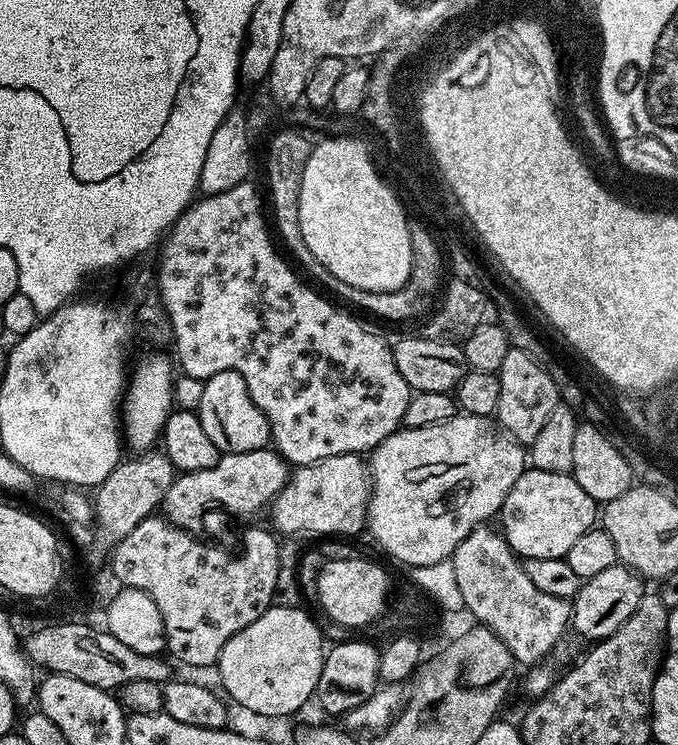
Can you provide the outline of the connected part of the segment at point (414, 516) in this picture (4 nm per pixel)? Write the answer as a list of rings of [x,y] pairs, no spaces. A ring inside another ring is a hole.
[[[458,414],[450,422],[421,428],[401,427],[370,453],[372,496],[368,500],[367,531],[396,560],[412,568],[431,566],[449,559],[455,548],[488,520],[506,502],[506,494],[526,470],[526,448],[495,419]]]

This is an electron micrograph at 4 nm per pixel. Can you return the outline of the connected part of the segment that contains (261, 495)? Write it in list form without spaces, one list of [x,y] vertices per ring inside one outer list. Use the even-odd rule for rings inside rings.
[[[271,447],[250,450],[246,454],[224,454],[210,470],[182,472],[172,481],[162,505],[162,515],[174,526],[195,533],[207,512],[222,511],[229,518],[256,516],[267,509],[288,487],[290,465]]]

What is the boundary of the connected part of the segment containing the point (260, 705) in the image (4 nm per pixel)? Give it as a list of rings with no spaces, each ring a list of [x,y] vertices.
[[[270,607],[257,620],[250,622],[246,630],[238,630],[238,634],[234,634],[234,638],[222,646],[218,661],[219,687],[233,705],[241,704],[246,711],[256,716],[292,716],[307,700],[311,701],[315,697],[318,678],[322,675],[326,643],[319,626],[304,611],[303,607]]]

